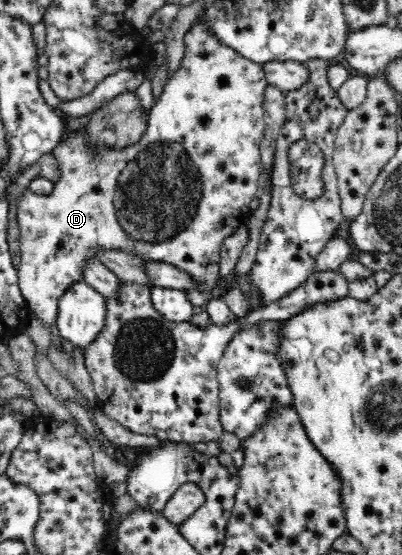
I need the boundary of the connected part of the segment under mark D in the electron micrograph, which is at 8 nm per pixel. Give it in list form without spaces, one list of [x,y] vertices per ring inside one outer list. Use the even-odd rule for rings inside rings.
[[[194,23],[194,27],[185,35],[185,56],[182,58],[181,66],[167,79],[163,87],[162,95],[148,113],[147,125],[141,139],[134,145],[119,149],[108,150],[102,154],[92,154],[88,146],[88,138],[82,131],[68,133],[63,137],[61,144],[53,151],[53,156],[58,160],[61,171],[61,178],[54,182],[52,193],[47,196],[39,196],[29,189],[22,191],[16,203],[16,222],[19,226],[20,254],[18,265],[19,289],[24,297],[27,307],[32,316],[37,318],[44,325],[54,325],[56,313],[58,313],[58,301],[65,295],[66,289],[74,281],[82,280],[84,262],[93,258],[93,248],[118,249],[122,252],[130,252],[134,256],[140,256],[142,260],[154,260],[166,263],[180,269],[183,273],[190,274],[195,281],[195,289],[210,300],[221,295],[225,290],[227,279],[220,274],[220,259],[222,259],[222,245],[226,237],[231,237],[240,227],[248,224],[252,209],[250,201],[256,199],[258,193],[258,179],[262,173],[262,162],[260,157],[260,139],[266,127],[264,115],[264,95],[269,83],[263,70],[263,65],[242,57],[242,54],[235,52],[230,46],[222,44],[216,39],[216,35],[210,32],[207,27],[201,27]]]

